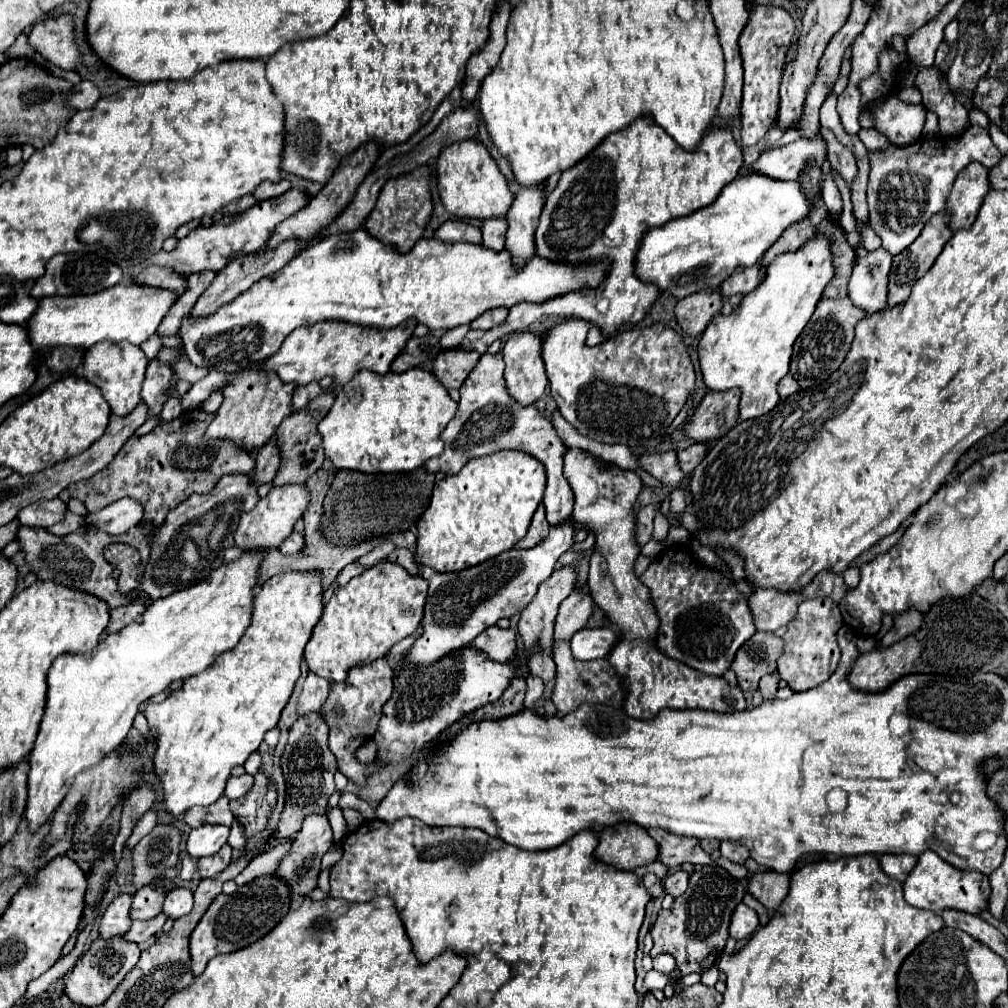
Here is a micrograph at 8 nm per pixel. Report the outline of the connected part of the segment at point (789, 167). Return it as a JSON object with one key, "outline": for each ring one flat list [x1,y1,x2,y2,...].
{"outline":[[821,135,813,139,797,139,785,147,769,149,747,169,749,173,763,173,777,181,799,179,807,163,821,165,825,159,825,141]]}

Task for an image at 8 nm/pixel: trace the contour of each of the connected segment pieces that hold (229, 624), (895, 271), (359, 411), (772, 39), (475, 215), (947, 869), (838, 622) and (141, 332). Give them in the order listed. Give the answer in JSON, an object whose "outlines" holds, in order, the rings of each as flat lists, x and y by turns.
{"outlines":[[[263,549,243,551,237,561,217,567,209,575,209,581,199,581,199,585,191,585,183,591,175,591,163,599,153,601,147,611,139,615,139,621,133,621,121,631,103,637,93,651,63,653,53,661,47,677,47,709,35,739,35,749,31,753,29,799,25,817,33,831,37,831,59,807,79,771,97,765,109,751,123,743,143,701,161,693,175,679,185,679,201,673,215,661,219,653,229,651,235,643,239,643,241,635,251,625,253,587,257,583,259,567,265,555,267,553]],[[939,213,935,217,931,217,931,221,927,221,923,233,917,237,915,245,907,247,903,253,895,255,893,257,893,267,891,267,891,273,889,273,889,293,887,293,887,307,893,307,893,305,899,305,903,303,909,293,911,293,911,287,917,283,917,279,921,279,935,263,937,255,943,251,945,243,949,241,951,237,951,229,947,227,947,215,945,213]],[[409,369,405,373,385,373,377,375,371,371,359,371,337,395,333,407,319,423,319,433,323,435,325,455,331,459,335,469,355,469,361,473,401,473,421,467,427,459,443,453,441,433,453,419,457,403,449,397,449,391,439,383,439,379,421,369]],[[757,7,745,31,741,33,739,47,745,69,745,87,741,101,741,145,755,145,771,127,779,109,779,83,785,65,785,53,791,45,795,33,795,23,785,9,779,7]],[[463,139,441,149,437,157,437,189,443,207,461,219,489,219,507,215,513,203,513,193,503,173,497,169,495,159,483,143,473,139]],[[925,851,919,857,915,869,909,873,907,881,903,883,903,891,905,891,905,901,919,909,927,909,933,913,941,913,945,909,957,909,971,915,979,915,981,911,987,909,991,887,985,873,955,869,953,865,947,865,947,861,943,861,933,851]],[[821,597,805,599,799,605,795,619,787,625,787,633,783,635,785,649,777,661,777,671,781,679,787,681,791,691,795,693,807,691,827,681,835,673,841,657,835,635,841,625,843,625,843,617,839,613,837,603,833,603,831,599,821,599]],[[115,285,95,295,73,295,73,297,41,297,39,309,35,309,35,317,27,321,27,333,33,347,85,347,89,349,97,341,131,341,133,345,141,345,147,341,169,307,177,301,173,291,143,287,143,285]]]}

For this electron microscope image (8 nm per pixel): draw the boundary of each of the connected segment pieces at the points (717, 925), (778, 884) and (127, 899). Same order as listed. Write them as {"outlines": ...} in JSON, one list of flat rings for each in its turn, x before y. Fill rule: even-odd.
{"outlines":[[[703,867,689,877,687,891,673,901,669,911,661,911,657,923,651,929,653,949,651,955,669,953,675,957,681,975,691,971,703,973,721,955,729,937,729,919,737,903,743,901,745,887,719,867]],[[761,871,749,875,747,893,753,895,763,907,777,909,789,891,789,877,775,871]],[[119,895,103,913,99,923,99,937,111,939,115,935,123,935,131,927,129,909,131,909,131,895]]]}

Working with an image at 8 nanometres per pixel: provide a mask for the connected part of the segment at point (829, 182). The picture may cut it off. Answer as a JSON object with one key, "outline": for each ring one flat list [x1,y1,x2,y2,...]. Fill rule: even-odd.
{"outline":[[831,169,829,175,827,175,825,181,823,181,821,197,823,197,823,201,825,201,827,209,829,209,829,213,841,213,841,193,839,193,839,189,837,189,833,177,835,177,835,171]]}

